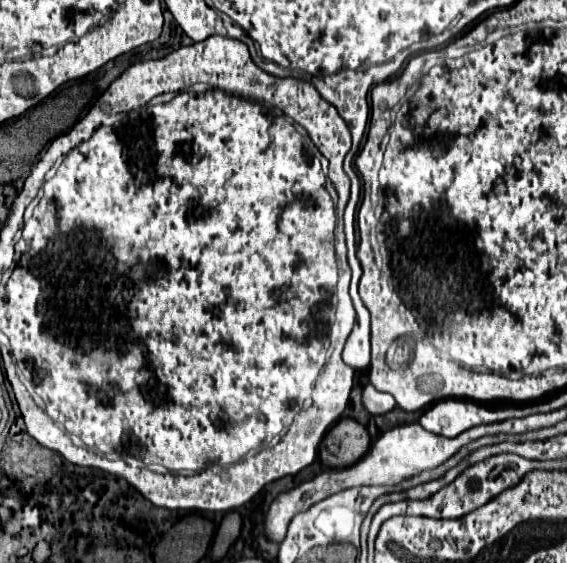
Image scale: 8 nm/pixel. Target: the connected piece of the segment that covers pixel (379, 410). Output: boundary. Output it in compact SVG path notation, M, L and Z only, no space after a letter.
M367 384L363 390L363 404L369 414L387 414L389 410L395 408L395 398L391 394L375 390L373 384Z

